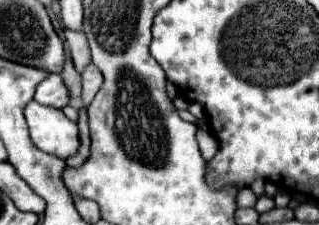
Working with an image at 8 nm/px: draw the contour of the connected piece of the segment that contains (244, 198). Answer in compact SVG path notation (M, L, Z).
M243 188L237 194L237 208L253 208L257 202L257 196L251 192L251 188Z

